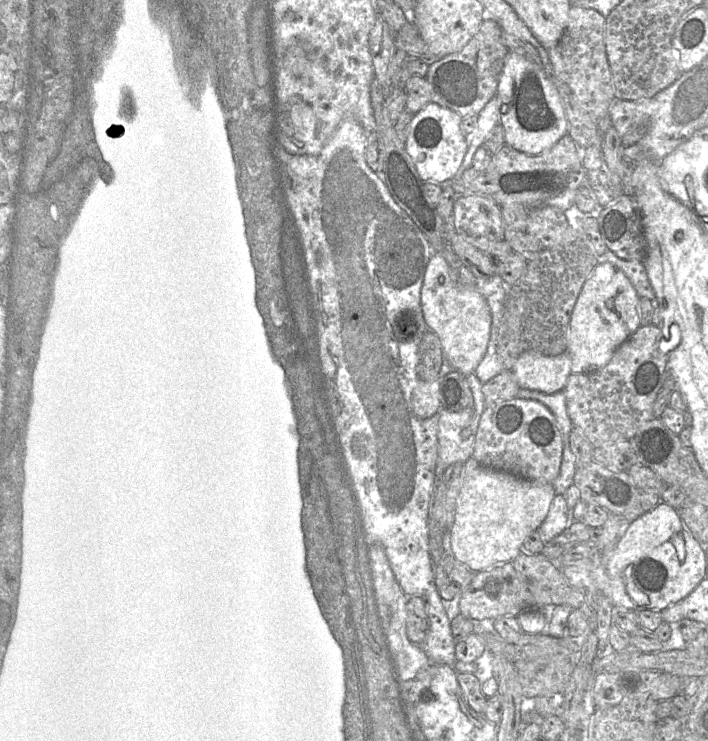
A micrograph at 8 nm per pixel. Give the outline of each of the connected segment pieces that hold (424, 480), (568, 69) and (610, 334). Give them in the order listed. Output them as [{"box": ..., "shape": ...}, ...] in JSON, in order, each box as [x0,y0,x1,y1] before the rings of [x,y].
[{"box":[275,117,457,667],"shape":[[[353,117],[343,119],[327,140],[321,152],[316,156],[292,155],[282,147],[275,147],[276,155],[281,164],[284,195],[300,233],[311,278],[311,292],[313,307],[319,333],[320,356],[326,375],[328,393],[336,429],[346,458],[351,484],[361,513],[366,542],[368,545],[380,543],[387,555],[392,571],[403,592],[407,596],[417,596],[424,600],[428,615],[428,630],[424,640],[413,643],[435,663],[453,667],[457,661],[455,645],[451,633],[450,619],[442,604],[433,576],[431,557],[429,553],[428,513],[435,479],[438,457],[438,422],[439,413],[430,418],[420,418],[413,410],[413,391],[419,378],[419,345],[422,337],[429,328],[426,325],[421,306],[421,289],[426,267],[429,260],[437,251],[431,246],[421,230],[416,226],[408,214],[395,202],[386,184],[369,167],[365,160],[365,150],[368,143],[368,132],[364,126]]]},{"box":[502,5,615,149],"shape":[[[572,5],[563,34],[553,48],[542,49],[536,42],[531,45],[516,39],[502,30],[502,41],[509,52],[516,52],[536,63],[552,82],[560,95],[567,121],[568,133],[582,149],[600,145],[603,149],[602,134],[598,122],[606,114],[615,99],[612,73],[605,46],[606,18],[598,11]]]},{"box":[567,262,640,373],"shape":[[[609,262],[598,263],[584,282],[570,318],[567,335],[567,353],[571,359],[571,373],[596,371],[609,363],[617,348],[639,327],[640,297],[627,276]]]}]

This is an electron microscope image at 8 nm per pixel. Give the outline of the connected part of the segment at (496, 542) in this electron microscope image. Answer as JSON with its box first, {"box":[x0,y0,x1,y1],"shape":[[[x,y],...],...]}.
{"box":[451,457,555,572],"shape":[[[474,457],[464,462],[451,530],[455,558],[473,572],[512,563],[527,536],[545,520],[555,496],[552,484],[530,481],[516,474],[482,466]]]}

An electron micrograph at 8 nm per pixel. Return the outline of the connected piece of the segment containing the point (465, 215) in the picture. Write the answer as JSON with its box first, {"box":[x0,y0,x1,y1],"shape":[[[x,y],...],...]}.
{"box":[452,196,506,249],"shape":[[[458,196],[452,216],[457,233],[476,248],[488,249],[492,242],[505,241],[506,227],[499,205],[492,198]]]}

